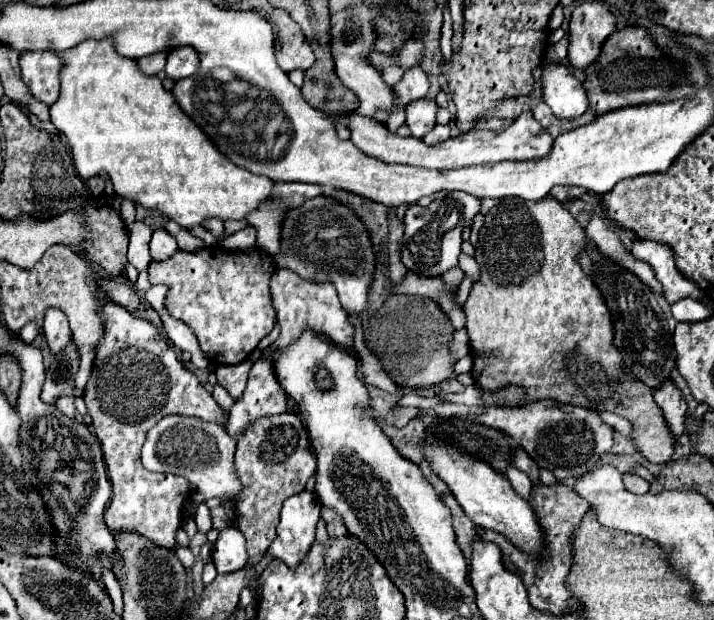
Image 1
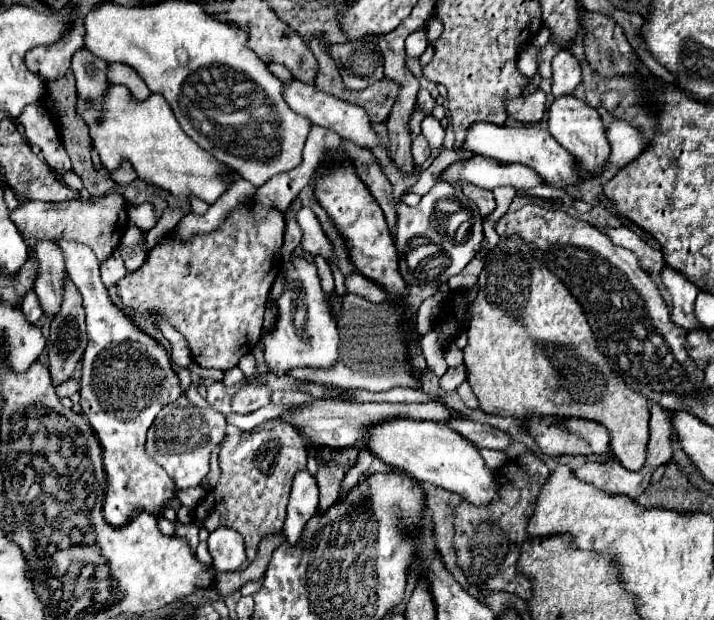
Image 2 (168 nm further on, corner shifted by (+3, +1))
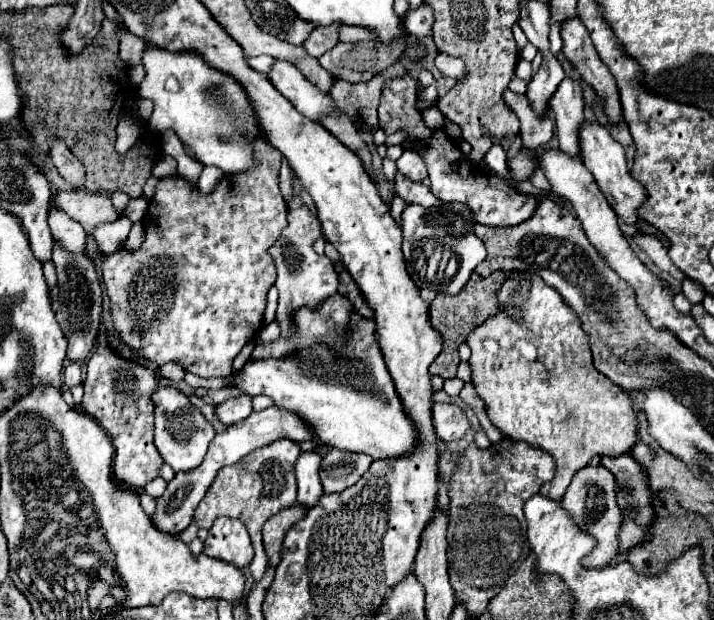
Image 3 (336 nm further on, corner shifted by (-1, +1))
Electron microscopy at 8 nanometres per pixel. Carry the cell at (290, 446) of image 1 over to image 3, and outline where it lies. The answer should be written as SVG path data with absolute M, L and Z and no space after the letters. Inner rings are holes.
M277 439L261 449L255 449L253 453L245 455L241 461L233 463L231 467L221 467L211 489L199 503L199 509L195 511L193 519L199 529L211 529L211 525L217 517L233 517L233 519L239 519L241 523L245 523L253 549L255 549L255 557L249 565L253 583L259 583L267 571L267 557L265 557L263 543L261 543L263 523L271 515L287 509L289 505L295 505L295 501L297 501L297 481L295 481L293 467L295 467L299 453L301 453L301 449L295 441Z

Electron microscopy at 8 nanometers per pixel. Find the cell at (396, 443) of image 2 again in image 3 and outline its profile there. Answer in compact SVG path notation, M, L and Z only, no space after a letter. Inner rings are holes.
M359 313L351 317L351 325L347 331L347 341L343 351L333 353L331 349L317 345L315 349L303 349L295 357L287 359L265 359L265 361L249 361L237 375L237 389L247 395L269 395L273 397L277 407L285 407L289 411L299 413L315 431L319 443L337 447L343 451L367 453L373 459L389 459L409 455L419 445L419 433L413 425L413 419L405 413L401 399L395 391L393 379L385 367L383 355L373 335L375 323L363 319Z

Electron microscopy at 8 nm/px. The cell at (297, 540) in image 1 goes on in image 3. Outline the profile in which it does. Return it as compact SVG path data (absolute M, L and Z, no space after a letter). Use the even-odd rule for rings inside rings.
M313 451L301 453L295 463L295 473L297 473L297 483L299 483L297 503L301 503L307 509L317 505L317 501L325 495L321 479L319 479L319 463L321 463L321 457Z

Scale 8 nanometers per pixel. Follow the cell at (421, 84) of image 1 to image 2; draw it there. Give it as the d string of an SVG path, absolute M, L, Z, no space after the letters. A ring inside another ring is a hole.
M421 27L417 31L413 31L407 39L405 39L405 51L409 57L421 57L423 51L427 49L429 41L427 41L427 27Z

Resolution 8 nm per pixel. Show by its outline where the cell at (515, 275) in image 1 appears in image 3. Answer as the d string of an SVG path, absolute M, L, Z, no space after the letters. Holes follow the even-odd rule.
M509 271L503 285L497 291L499 311L479 325L467 339L471 347L471 381L485 401L485 409L493 425L513 441L527 441L541 447L555 457L557 475L553 481L541 487L541 493L551 499L561 499L573 475L597 455L625 455L631 453L639 441L639 411L633 407L633 399L609 381L593 365L589 335L581 329L579 317L565 305L563 297L549 287L535 273Z

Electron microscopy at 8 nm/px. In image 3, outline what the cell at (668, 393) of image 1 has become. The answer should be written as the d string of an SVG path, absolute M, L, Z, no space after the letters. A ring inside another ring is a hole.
M587 465L581 471L575 473L571 485L567 487L567 493L563 495L563 507L573 515L573 519L591 535L597 537L599 545L593 549L593 553L583 561L589 567L607 567L613 565L621 547L621 541L617 541L617 533L623 525L623 509L617 503L617 481L615 477L601 465Z

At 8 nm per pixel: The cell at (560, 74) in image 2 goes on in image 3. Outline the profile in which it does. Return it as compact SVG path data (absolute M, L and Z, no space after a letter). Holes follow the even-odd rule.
M565 77L551 97L551 111L557 123L559 147L569 155L579 155L577 131L583 121L583 91L577 81Z

